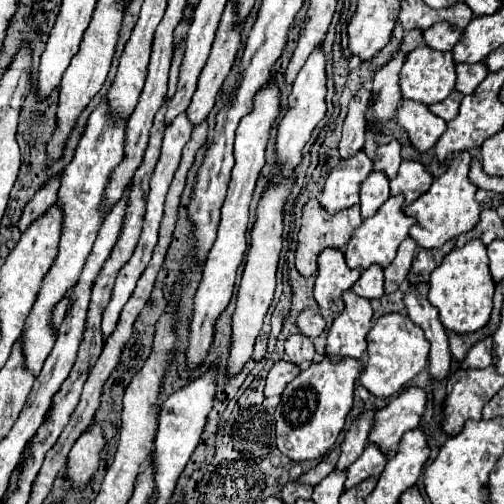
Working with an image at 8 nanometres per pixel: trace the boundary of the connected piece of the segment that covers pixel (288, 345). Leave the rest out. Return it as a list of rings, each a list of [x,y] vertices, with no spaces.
[[[293,333],[285,341],[285,353],[287,353],[289,361],[297,363],[301,369],[307,369],[307,365],[313,361],[315,347],[313,347],[313,341],[307,335]]]

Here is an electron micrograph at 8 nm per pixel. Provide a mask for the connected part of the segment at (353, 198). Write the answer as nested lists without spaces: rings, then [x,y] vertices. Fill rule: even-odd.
[[[363,151],[351,159],[339,161],[339,165],[327,177],[323,193],[319,197],[323,209],[327,213],[339,213],[341,209],[357,205],[361,183],[369,177],[371,171],[373,161]]]

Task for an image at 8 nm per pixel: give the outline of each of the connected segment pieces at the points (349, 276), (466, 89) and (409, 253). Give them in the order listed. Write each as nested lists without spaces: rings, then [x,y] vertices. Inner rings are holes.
[[[323,249],[319,255],[319,271],[315,281],[315,301],[319,307],[341,313],[345,309],[341,295],[361,277],[361,271],[363,269],[347,269],[345,253],[341,249]]]
[[[485,61],[459,63],[457,65],[457,85],[455,85],[455,89],[461,91],[463,95],[469,95],[487,75],[489,75],[489,69],[487,69]]]
[[[407,237],[403,241],[403,245],[399,245],[399,253],[397,253],[395,261],[385,269],[387,271],[387,277],[385,277],[385,293],[393,293],[393,291],[397,291],[405,283],[407,273],[411,269],[411,263],[415,259],[417,249],[419,249],[419,245],[411,237]]]

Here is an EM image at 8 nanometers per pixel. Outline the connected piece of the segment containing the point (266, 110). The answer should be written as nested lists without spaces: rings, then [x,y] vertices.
[[[269,81],[255,95],[253,111],[249,115],[245,115],[237,127],[235,167],[231,173],[225,203],[221,207],[221,223],[219,223],[217,239],[207,255],[207,261],[203,267],[203,279],[201,279],[197,295],[195,295],[195,311],[193,311],[193,319],[191,319],[191,335],[189,335],[189,347],[187,347],[187,365],[191,371],[203,363],[203,359],[209,351],[209,345],[213,341],[213,325],[233,295],[235,273],[237,273],[237,267],[241,265],[245,249],[247,249],[249,203],[251,203],[253,189],[257,185],[257,177],[265,165],[265,149],[267,149],[269,137],[271,137],[275,119],[279,115],[279,109],[281,109],[281,91],[275,81]]]

